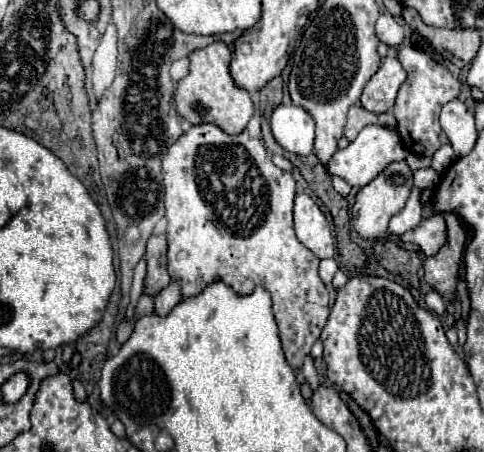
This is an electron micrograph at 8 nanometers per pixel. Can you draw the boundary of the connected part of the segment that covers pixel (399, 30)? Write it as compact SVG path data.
M381 14L375 24L375 30L377 30L379 40L385 42L387 46L397 48L403 42L403 26L397 24L391 14Z

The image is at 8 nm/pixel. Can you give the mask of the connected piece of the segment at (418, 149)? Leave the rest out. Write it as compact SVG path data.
M411 46L399 48L399 62L407 70L407 80L399 88L393 114L397 118L397 132L403 140L403 146L411 154L419 156L433 156L435 150L441 146L441 126L439 126L439 112L441 108L455 100L461 90L461 82L451 76L447 68L443 68L439 62L431 60L425 52L415 50Z

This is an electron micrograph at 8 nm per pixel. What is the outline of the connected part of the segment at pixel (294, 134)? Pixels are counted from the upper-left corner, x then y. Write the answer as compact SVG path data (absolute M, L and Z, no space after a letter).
M279 104L271 114L271 130L283 150L299 156L313 152L315 120L305 108L295 104Z

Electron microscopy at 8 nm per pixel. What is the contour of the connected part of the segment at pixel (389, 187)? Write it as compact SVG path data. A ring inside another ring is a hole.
M393 162L389 164L375 180L363 186L355 196L355 210L353 210L353 228L365 240L379 240L387 236L387 224L391 216L399 214L405 208L405 202L413 188L413 172L409 170L407 162Z

